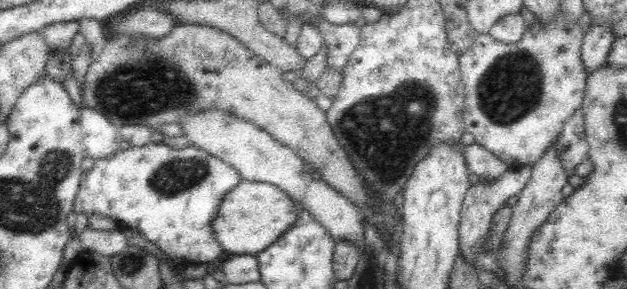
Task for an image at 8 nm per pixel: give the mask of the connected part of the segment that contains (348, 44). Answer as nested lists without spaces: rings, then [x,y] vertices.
[[[321,20],[317,29],[321,33],[324,43],[329,46],[326,67],[342,72],[349,56],[353,54],[359,44],[360,28],[356,24],[335,25]]]

